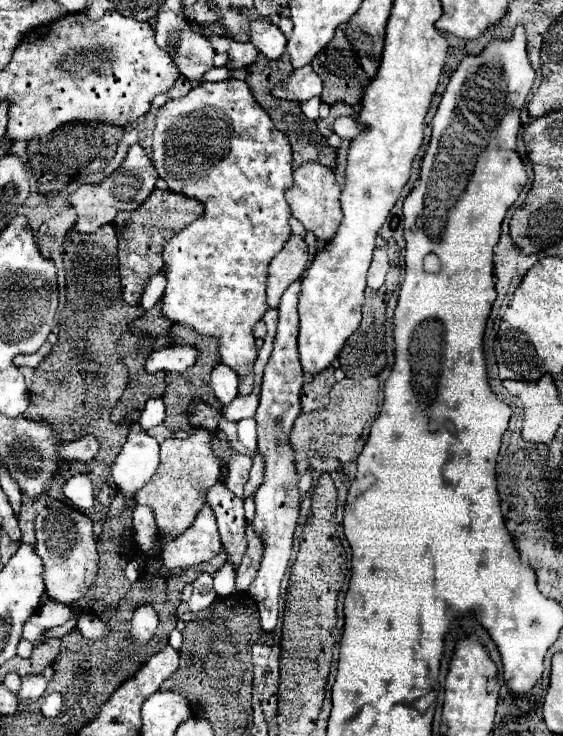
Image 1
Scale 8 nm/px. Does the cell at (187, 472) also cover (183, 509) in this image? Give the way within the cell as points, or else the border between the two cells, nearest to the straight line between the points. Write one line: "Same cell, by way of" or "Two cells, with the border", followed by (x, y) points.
Same cell, by way of (184, 508)

